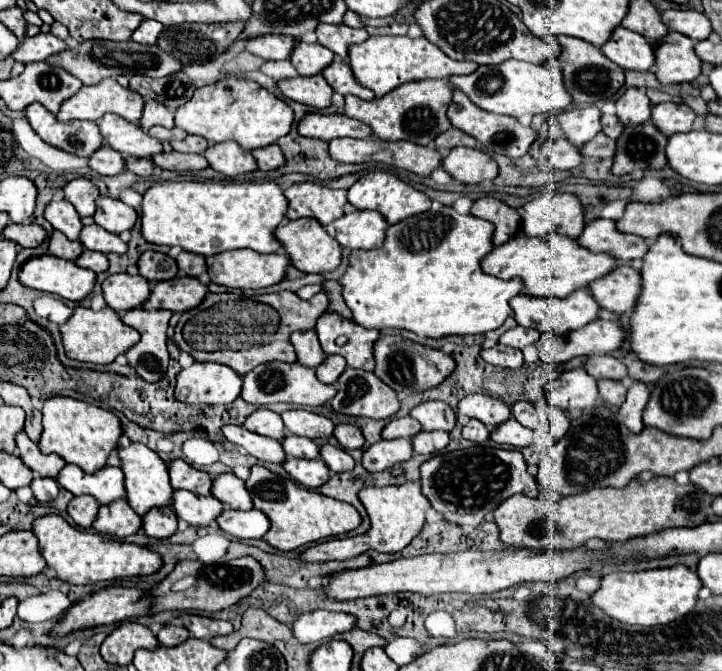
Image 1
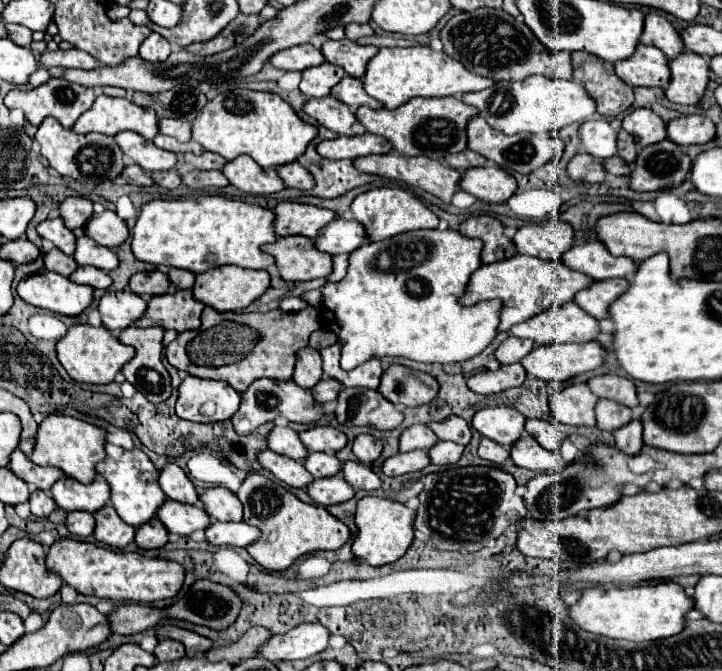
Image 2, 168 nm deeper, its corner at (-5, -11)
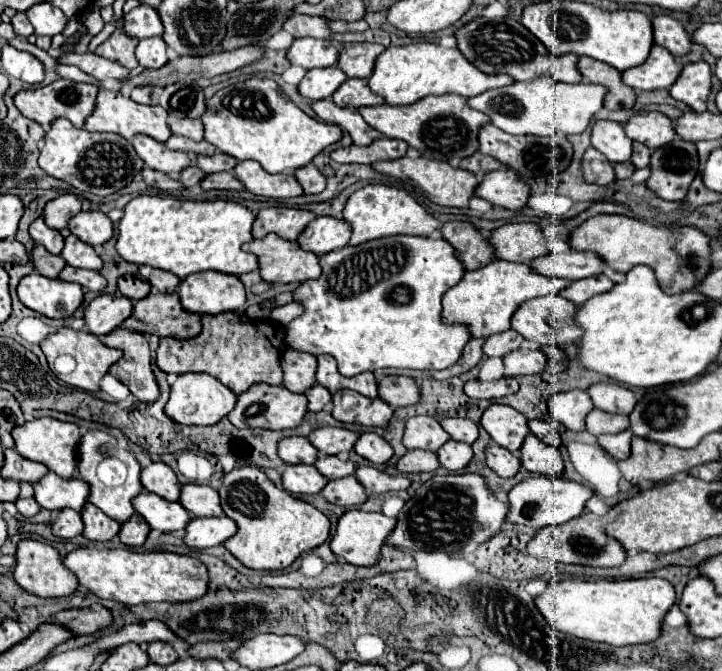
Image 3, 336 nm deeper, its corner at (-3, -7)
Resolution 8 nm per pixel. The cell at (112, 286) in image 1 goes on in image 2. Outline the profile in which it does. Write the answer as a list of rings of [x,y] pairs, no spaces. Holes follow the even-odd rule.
[[[128,289],[106,291],[106,295],[100,299],[98,311],[102,315],[102,325],[112,335],[118,335],[122,329],[126,329],[144,315],[146,301]]]

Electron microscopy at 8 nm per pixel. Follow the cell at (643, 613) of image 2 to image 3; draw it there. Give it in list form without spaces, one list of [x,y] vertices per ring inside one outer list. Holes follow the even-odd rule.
[[[554,579],[550,589],[536,597],[536,607],[556,631],[576,635],[580,639],[604,641],[614,647],[652,643],[662,633],[666,613],[676,601],[674,585],[666,579],[622,579],[622,581],[586,581],[586,579]]]

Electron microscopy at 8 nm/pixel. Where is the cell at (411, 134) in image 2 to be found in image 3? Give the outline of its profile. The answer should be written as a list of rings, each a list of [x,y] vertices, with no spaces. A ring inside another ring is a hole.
[[[428,95],[412,105],[392,107],[384,103],[378,107],[360,107],[358,111],[364,121],[382,135],[402,139],[420,151],[420,155],[436,161],[448,161],[450,165],[458,165],[460,159],[478,151],[478,129],[490,121],[484,113],[468,107],[462,95]]]

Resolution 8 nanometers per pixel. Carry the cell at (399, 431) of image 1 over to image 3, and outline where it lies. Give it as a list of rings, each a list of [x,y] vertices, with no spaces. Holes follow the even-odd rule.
[[[410,417],[406,421],[404,431],[404,447],[406,449],[428,449],[438,451],[446,441],[448,433],[440,427],[434,417]]]

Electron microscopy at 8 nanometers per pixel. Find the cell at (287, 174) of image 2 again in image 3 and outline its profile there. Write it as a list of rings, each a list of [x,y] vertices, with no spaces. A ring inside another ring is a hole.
[[[312,163],[308,167],[300,167],[300,171],[294,171],[294,177],[302,183],[304,193],[320,193],[326,187],[324,175]]]

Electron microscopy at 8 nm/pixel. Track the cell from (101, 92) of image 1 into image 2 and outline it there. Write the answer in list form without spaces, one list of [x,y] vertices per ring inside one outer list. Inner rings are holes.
[[[100,93],[94,101],[94,107],[82,113],[72,129],[76,133],[104,135],[134,131],[144,139],[154,139],[158,133],[158,117],[150,107],[138,107],[128,99],[114,99]]]

